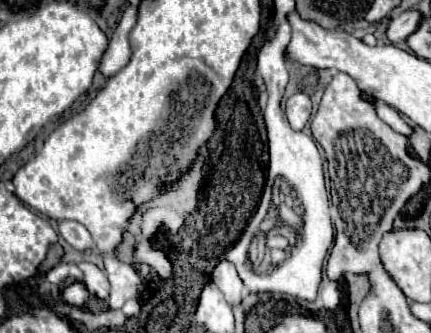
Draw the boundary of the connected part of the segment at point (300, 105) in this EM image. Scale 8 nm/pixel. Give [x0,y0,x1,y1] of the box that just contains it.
[285,92,311,130]

